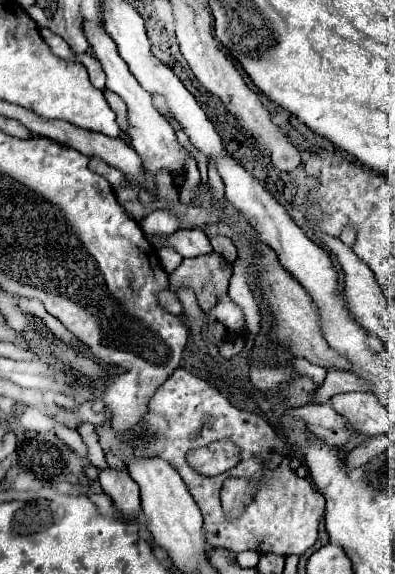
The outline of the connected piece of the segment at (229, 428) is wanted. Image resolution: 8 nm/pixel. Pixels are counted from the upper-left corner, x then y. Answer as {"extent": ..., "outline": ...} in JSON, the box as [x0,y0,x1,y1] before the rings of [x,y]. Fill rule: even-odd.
{"extent":[53,368,325,556],"outline":[[[177,368],[171,374],[171,378],[157,388],[157,392],[147,404],[147,414],[143,416],[143,422],[129,432],[113,430],[111,410],[101,400],[83,402],[83,406],[77,408],[59,408],[53,418],[55,422],[73,430],[77,430],[85,422],[93,424],[103,452],[113,452],[123,462],[133,454],[137,456],[137,446],[143,446],[147,450],[147,456],[157,456],[165,462],[171,462],[171,466],[181,474],[191,496],[203,512],[207,542],[213,548],[225,548],[231,552],[255,550],[259,554],[275,552],[281,556],[289,556],[303,554],[317,540],[319,520],[325,512],[325,498],[313,488],[309,478],[299,478],[297,472],[289,466],[291,446],[275,434],[275,430],[265,418],[235,408],[217,388],[185,372],[183,368]],[[221,438],[229,438],[241,448],[241,464],[213,478],[201,476],[195,470],[191,470],[185,460],[185,454],[193,448],[207,446]],[[229,476],[245,476],[261,482],[261,488],[255,494],[253,502],[245,508],[243,516],[233,522],[225,520],[219,502],[221,484]]]}

